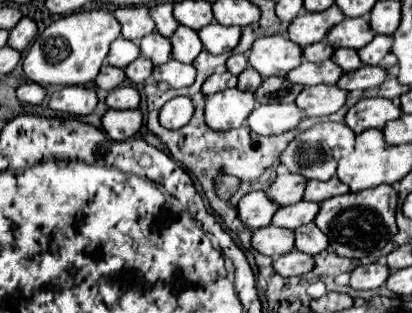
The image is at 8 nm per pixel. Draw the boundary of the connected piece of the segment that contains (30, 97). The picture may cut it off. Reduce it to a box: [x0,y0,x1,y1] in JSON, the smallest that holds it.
[18,83,46,105]

